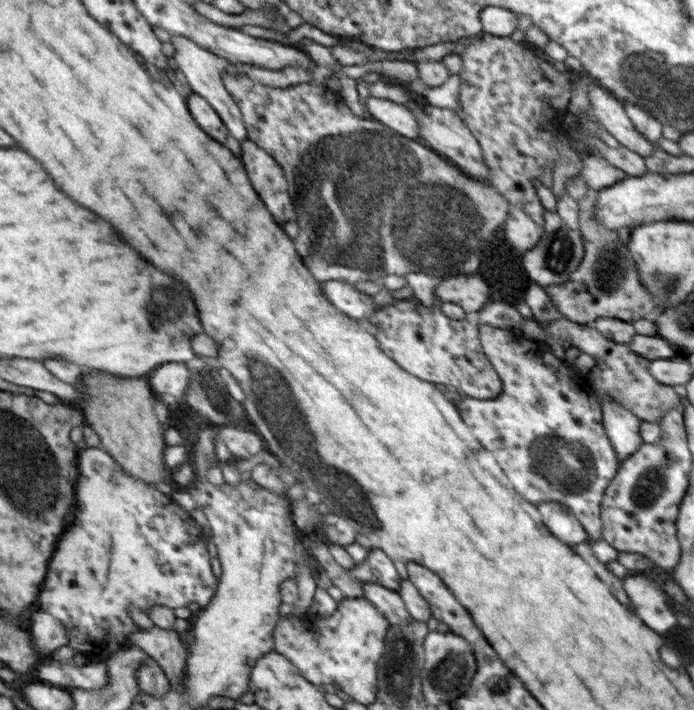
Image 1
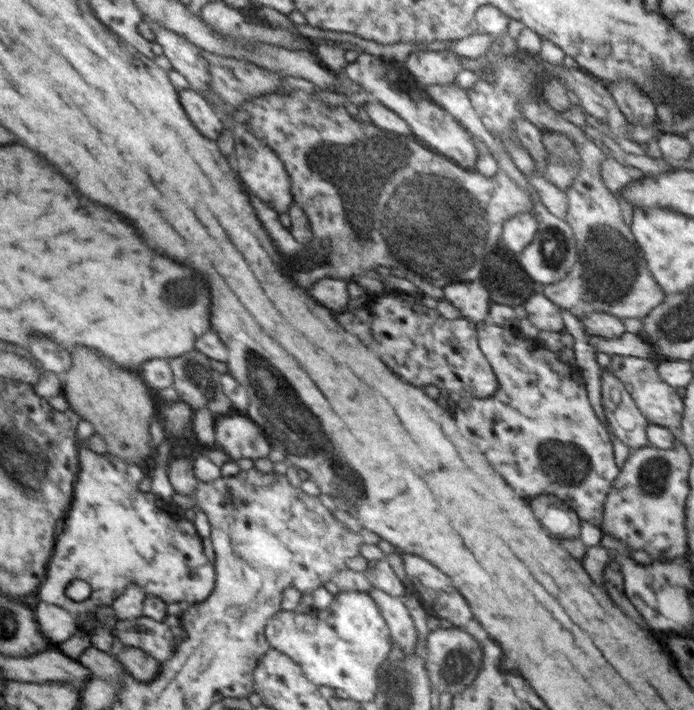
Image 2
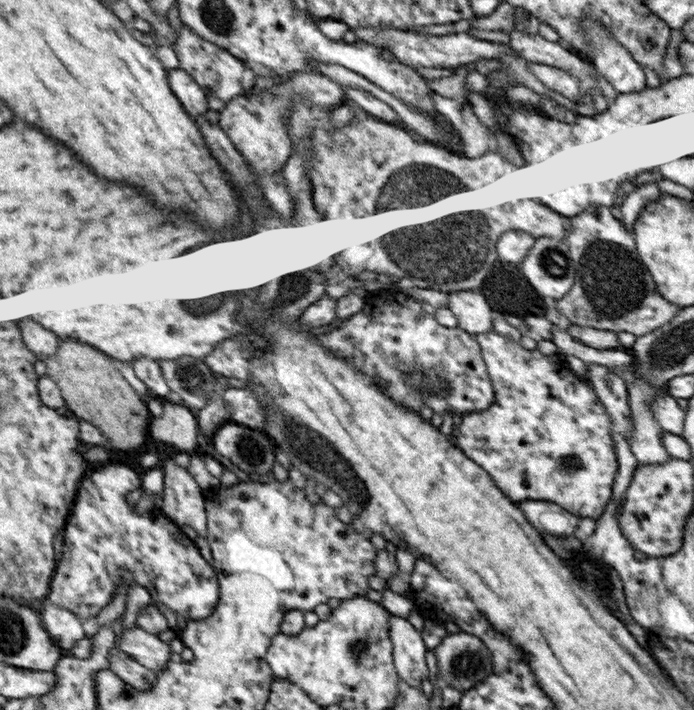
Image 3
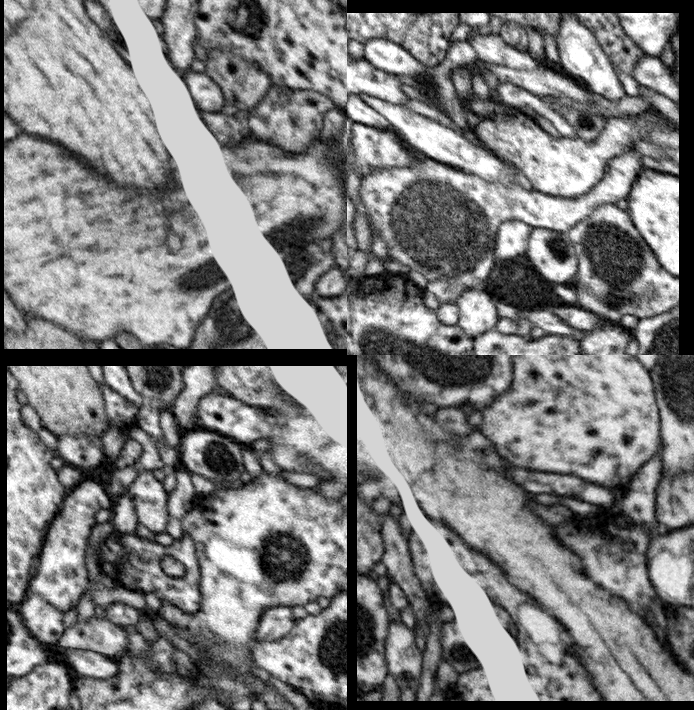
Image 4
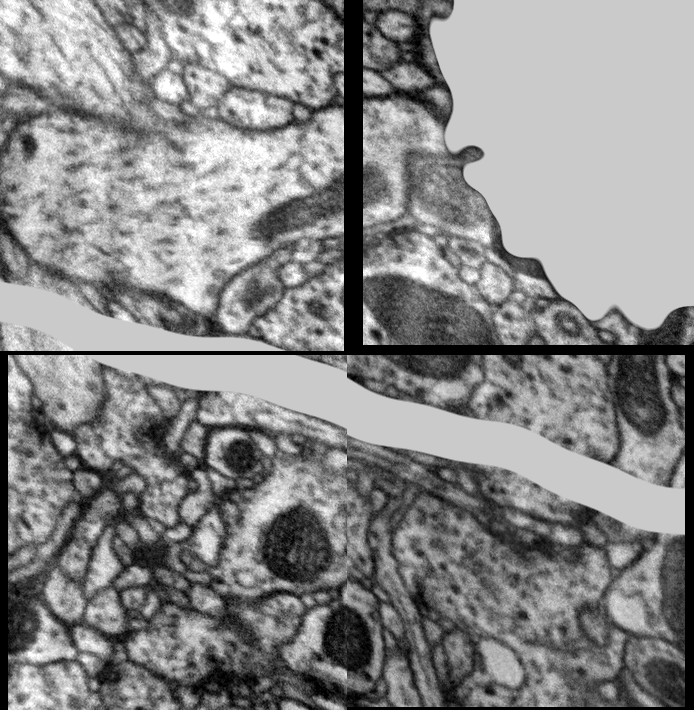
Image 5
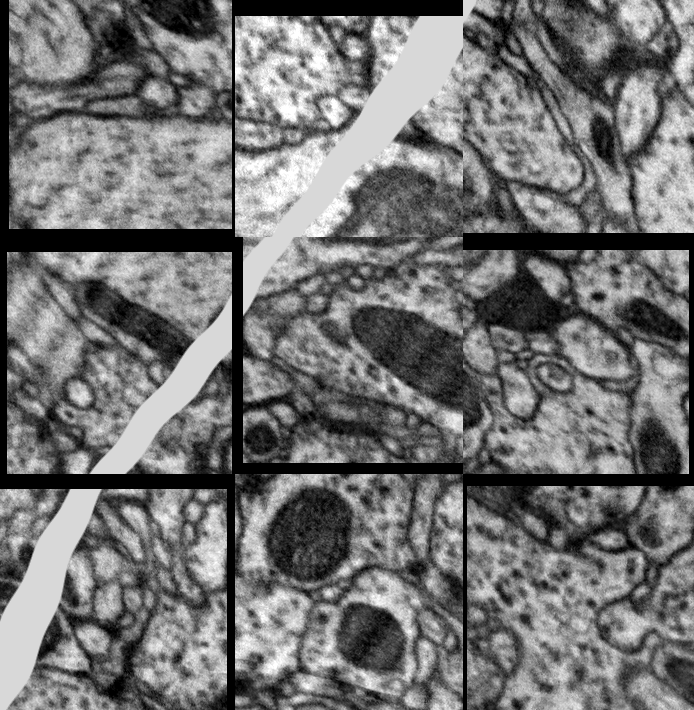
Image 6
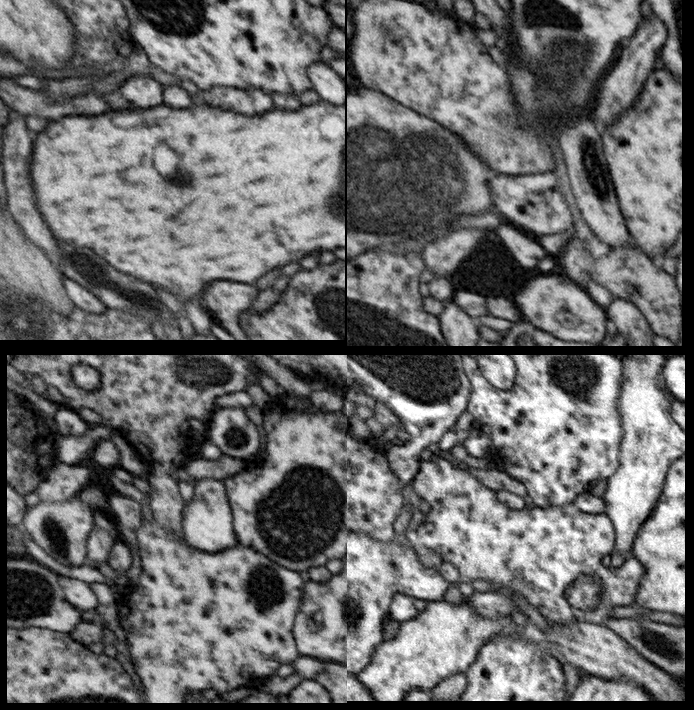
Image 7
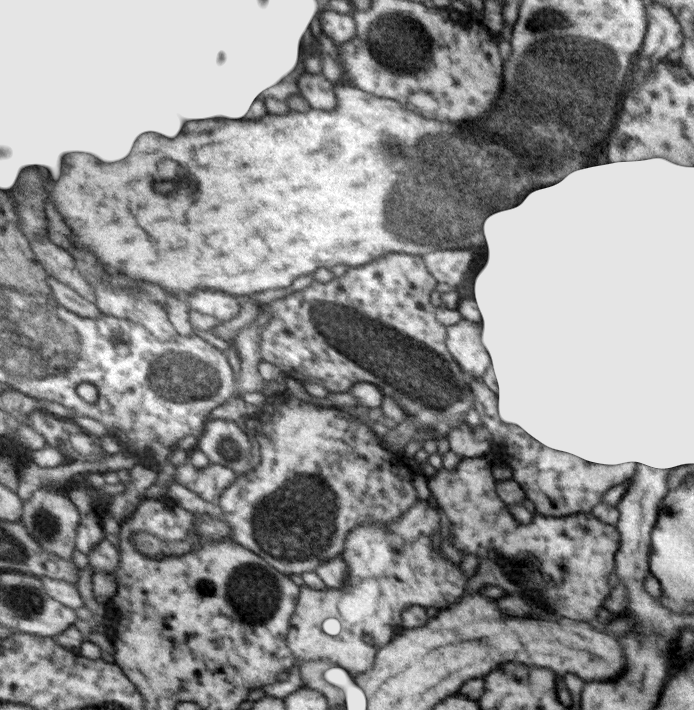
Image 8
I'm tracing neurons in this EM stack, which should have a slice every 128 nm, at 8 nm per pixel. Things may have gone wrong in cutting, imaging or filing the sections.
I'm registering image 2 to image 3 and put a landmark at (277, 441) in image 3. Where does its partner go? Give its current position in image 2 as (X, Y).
(273, 426)

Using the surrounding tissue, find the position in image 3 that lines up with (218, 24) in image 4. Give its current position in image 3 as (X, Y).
(189, 21)

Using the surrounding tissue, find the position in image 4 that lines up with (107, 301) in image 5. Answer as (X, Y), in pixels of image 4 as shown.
(86, 330)

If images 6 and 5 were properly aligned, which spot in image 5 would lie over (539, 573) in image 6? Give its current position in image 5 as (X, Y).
(504, 566)

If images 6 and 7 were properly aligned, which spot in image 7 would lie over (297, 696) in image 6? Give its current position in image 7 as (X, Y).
(290, 682)

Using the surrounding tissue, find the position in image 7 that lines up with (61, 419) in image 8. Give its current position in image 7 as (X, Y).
(67, 411)

